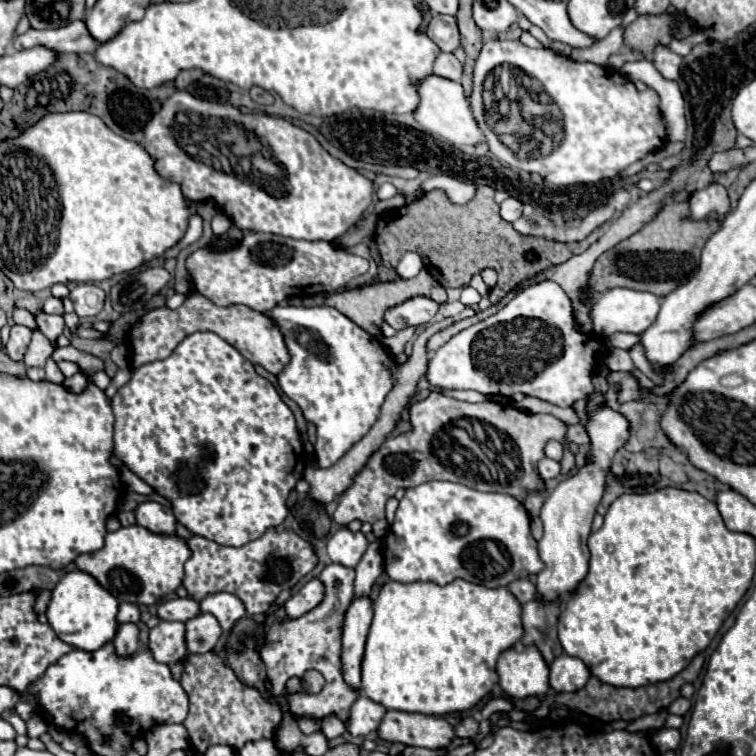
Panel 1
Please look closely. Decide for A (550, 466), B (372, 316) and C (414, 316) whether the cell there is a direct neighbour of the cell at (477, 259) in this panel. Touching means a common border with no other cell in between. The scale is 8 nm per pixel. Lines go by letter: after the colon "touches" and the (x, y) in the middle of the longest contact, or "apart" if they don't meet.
A: apart
B: touches (423, 265)
C: apart

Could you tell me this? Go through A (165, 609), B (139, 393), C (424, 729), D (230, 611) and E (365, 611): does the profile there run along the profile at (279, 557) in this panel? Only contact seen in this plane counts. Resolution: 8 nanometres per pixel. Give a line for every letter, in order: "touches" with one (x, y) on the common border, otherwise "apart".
A: touches (193, 598)
B: touches (235, 546)
C: apart
D: touches (229, 593)
E: apart

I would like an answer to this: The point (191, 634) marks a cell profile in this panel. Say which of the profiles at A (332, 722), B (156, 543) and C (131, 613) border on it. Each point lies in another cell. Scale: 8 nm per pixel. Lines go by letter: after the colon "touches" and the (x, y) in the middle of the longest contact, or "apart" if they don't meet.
A: apart
B: apart
C: apart

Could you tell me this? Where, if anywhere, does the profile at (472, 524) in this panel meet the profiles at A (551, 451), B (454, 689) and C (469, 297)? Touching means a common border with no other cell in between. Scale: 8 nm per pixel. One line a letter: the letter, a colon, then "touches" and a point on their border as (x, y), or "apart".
A: apart
B: touches (448, 583)
C: apart

